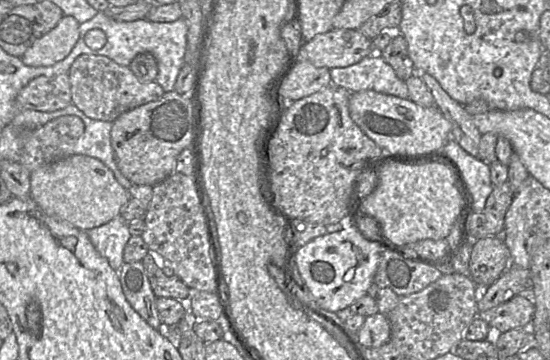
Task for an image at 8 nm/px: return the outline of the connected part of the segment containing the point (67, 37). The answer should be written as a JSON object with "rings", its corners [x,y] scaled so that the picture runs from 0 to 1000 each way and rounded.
{"rings":[[[115,44],[105,67],[65,111],[38,158],[49,183],[95,183],[120,161],[145,103],[145,64],[133,44]]]}

